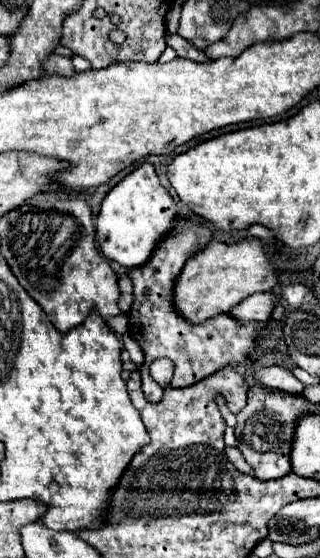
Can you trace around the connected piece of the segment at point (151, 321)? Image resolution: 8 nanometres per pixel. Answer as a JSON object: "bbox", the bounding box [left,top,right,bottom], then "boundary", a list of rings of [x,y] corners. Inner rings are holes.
{"bbox":[126,218,264,402],"boundary":[[[178,218],[172,232],[164,236],[158,248],[152,252],[150,260],[142,268],[130,268],[126,274],[134,284],[134,302],[128,314],[128,334],[140,344],[144,352],[142,390],[150,402],[158,402],[164,394],[164,388],[150,376],[150,364],[156,358],[170,358],[174,362],[174,376],[170,388],[192,386],[210,374],[222,370],[224,366],[238,366],[242,360],[252,358],[256,348],[256,336],[264,330],[264,322],[246,322],[240,324],[232,314],[218,314],[202,324],[190,324],[174,304],[174,284],[188,258],[204,250],[212,240],[212,230],[204,224],[192,222],[188,218]],[[144,290],[150,290],[150,296],[144,298]]]}

